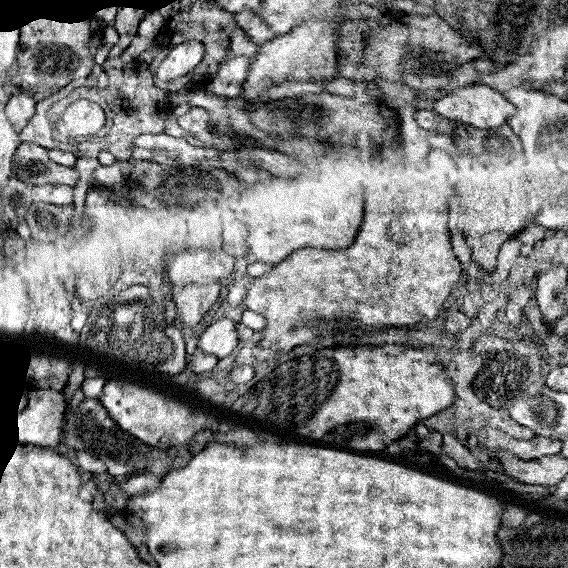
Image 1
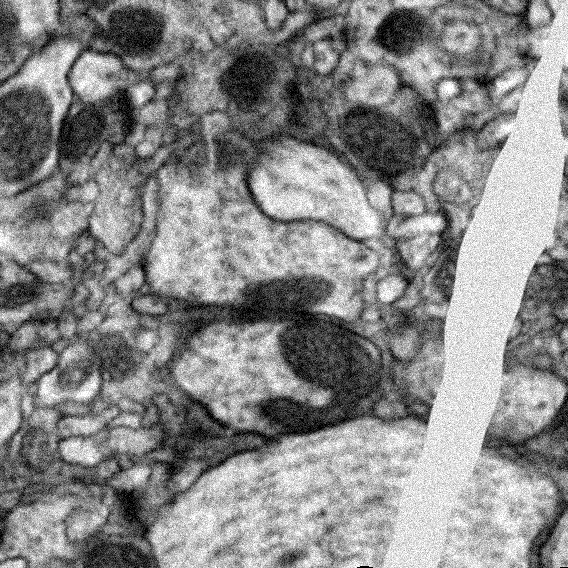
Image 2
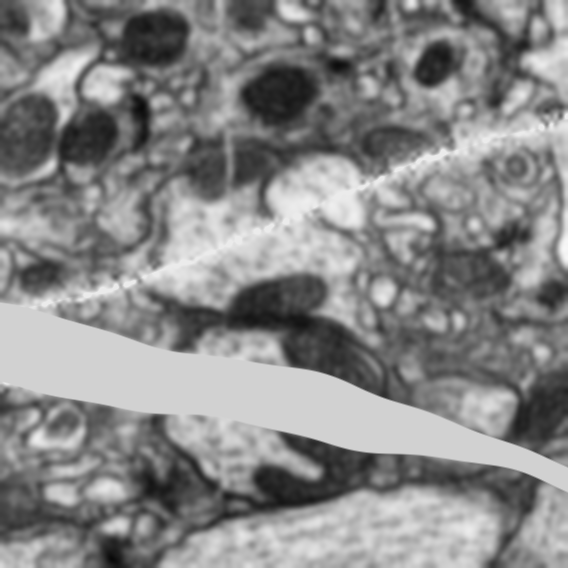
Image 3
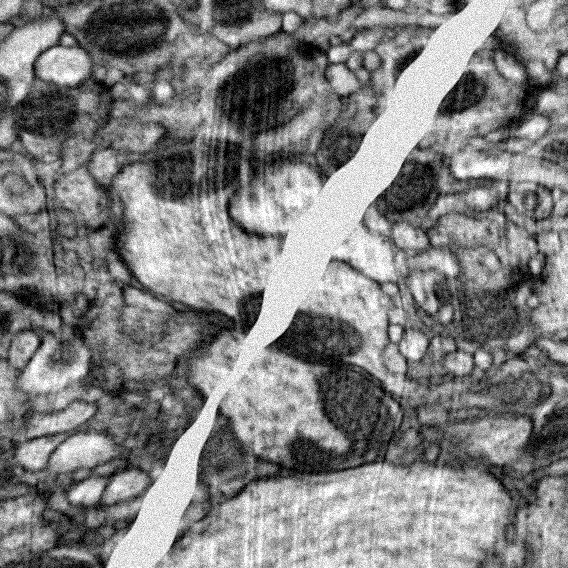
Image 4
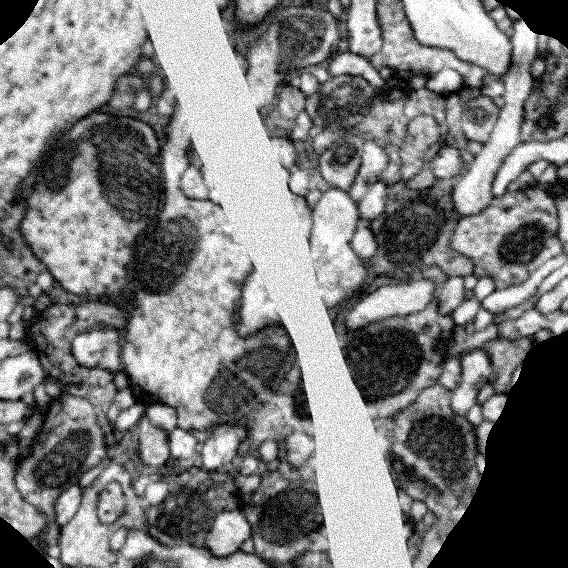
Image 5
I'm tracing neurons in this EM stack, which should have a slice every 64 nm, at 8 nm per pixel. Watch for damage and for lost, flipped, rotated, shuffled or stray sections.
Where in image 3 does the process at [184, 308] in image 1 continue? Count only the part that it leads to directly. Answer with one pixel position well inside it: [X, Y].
[402, 245]

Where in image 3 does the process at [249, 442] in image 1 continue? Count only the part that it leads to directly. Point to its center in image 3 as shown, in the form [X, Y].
[383, 480]

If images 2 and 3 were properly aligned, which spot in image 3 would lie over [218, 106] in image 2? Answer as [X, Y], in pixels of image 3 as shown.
[242, 118]

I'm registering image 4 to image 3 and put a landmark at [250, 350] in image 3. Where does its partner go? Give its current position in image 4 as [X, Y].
[279, 372]

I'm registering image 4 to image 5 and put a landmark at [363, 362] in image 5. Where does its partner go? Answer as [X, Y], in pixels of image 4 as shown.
[252, 106]

